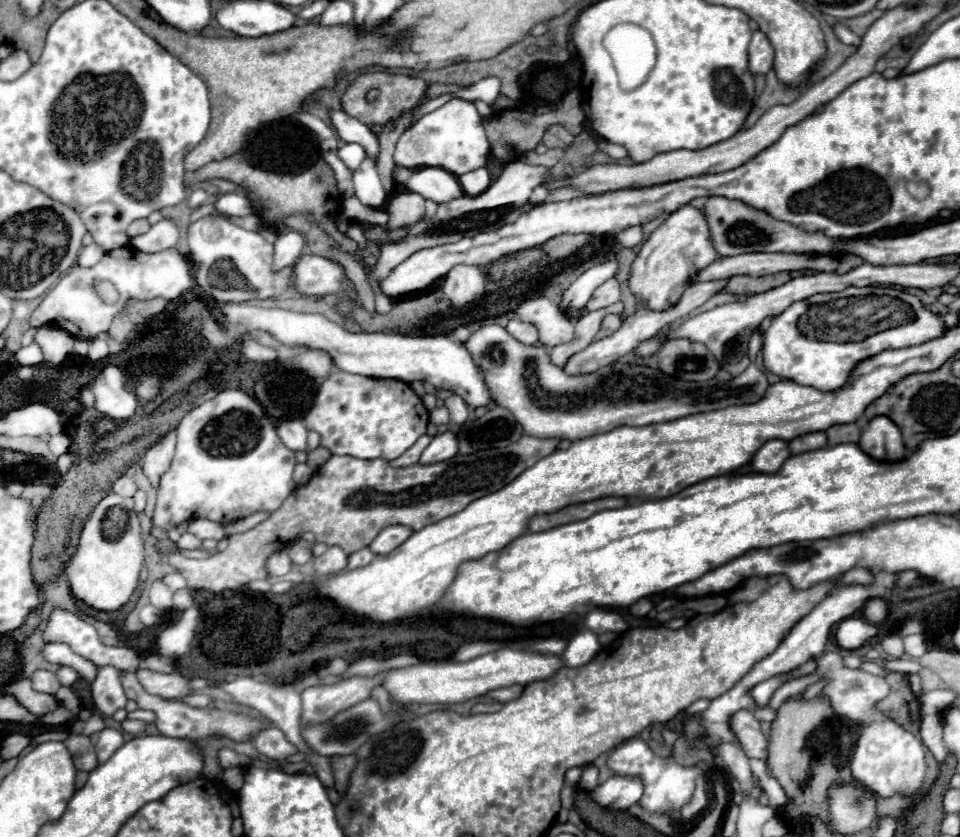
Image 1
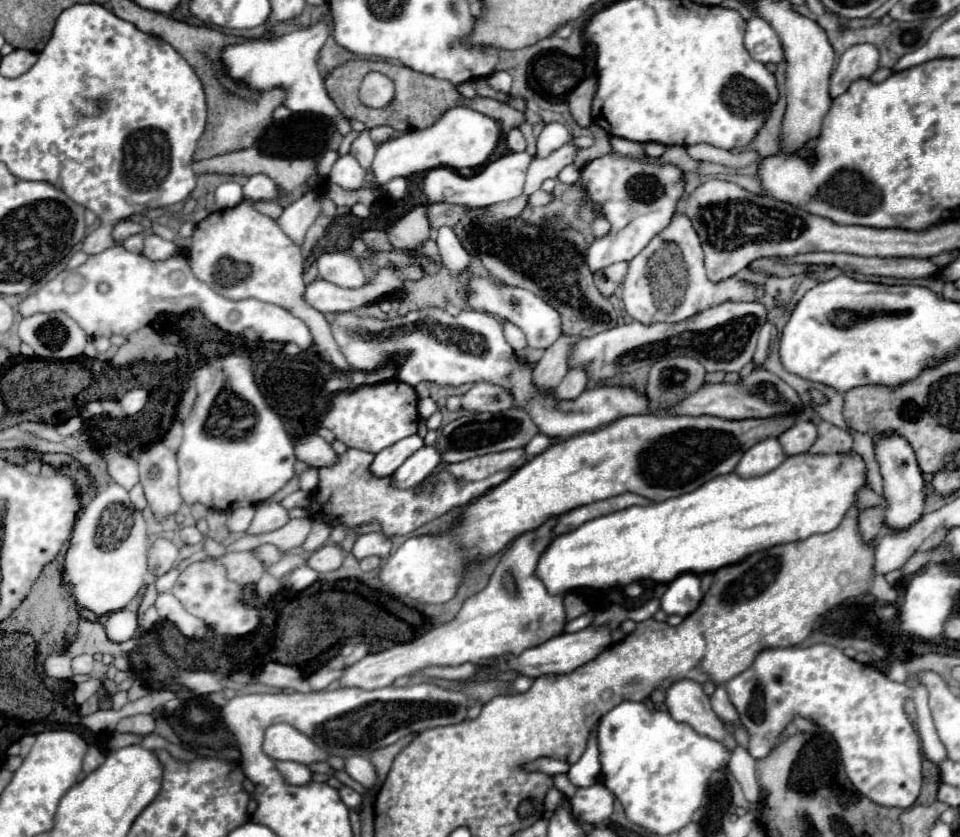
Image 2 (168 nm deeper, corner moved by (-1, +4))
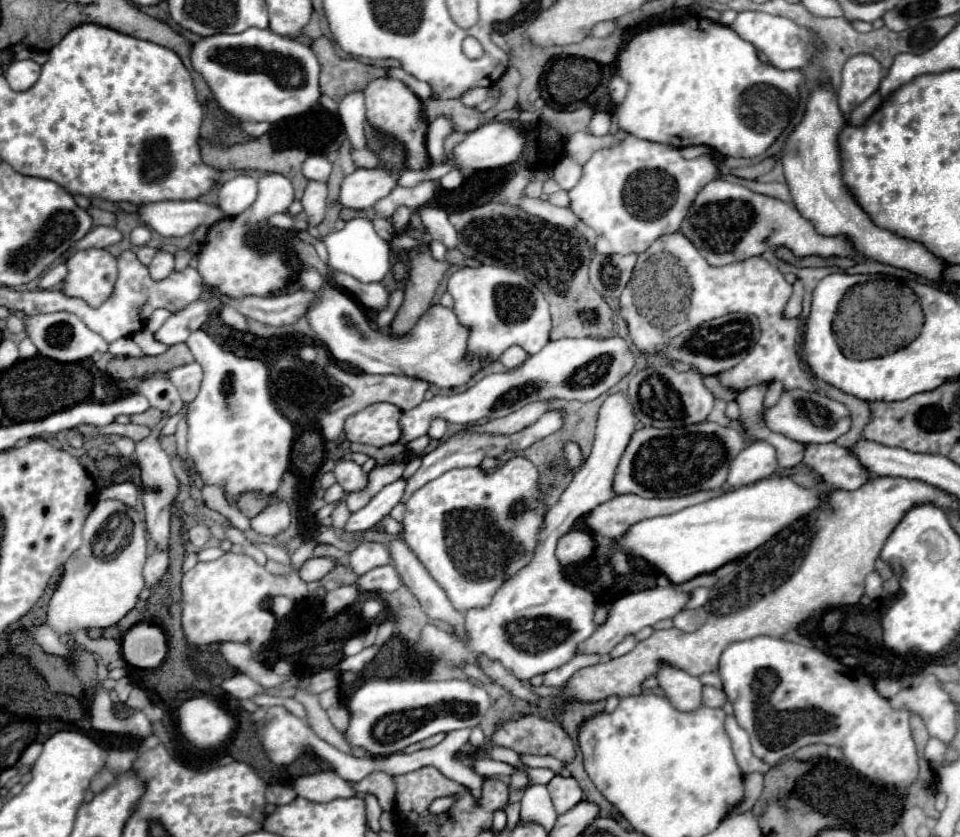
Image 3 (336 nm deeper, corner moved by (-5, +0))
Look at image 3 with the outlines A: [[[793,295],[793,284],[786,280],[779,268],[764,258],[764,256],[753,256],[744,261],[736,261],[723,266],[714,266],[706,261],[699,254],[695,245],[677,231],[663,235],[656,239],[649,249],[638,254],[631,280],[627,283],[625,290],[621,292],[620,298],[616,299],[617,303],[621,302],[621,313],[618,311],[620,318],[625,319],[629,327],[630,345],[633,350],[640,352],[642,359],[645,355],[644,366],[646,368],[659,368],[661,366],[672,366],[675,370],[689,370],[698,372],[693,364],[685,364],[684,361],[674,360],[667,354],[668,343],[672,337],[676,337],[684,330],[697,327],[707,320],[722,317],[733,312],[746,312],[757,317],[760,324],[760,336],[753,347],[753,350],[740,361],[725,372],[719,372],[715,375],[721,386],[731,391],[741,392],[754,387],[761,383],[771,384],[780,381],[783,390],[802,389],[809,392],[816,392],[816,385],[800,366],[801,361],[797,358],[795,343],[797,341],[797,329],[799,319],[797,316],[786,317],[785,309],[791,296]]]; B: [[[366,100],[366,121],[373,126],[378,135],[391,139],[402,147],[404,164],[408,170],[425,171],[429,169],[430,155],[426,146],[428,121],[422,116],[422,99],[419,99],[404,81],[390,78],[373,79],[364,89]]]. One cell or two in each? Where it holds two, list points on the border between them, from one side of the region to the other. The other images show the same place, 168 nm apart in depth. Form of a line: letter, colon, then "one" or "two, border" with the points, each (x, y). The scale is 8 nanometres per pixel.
A: one
B: one

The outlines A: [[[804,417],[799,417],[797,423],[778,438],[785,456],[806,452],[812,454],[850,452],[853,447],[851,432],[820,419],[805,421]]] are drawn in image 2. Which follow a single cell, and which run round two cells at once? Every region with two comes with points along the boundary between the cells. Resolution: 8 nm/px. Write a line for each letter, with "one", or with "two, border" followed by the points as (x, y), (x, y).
A: two, border (816, 421), (817, 437), (808, 449), (808, 452)

